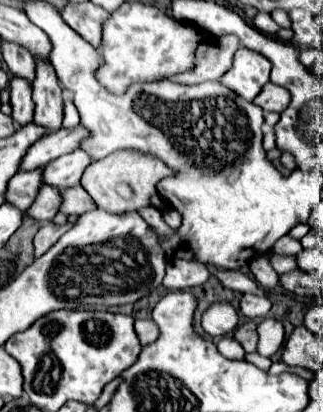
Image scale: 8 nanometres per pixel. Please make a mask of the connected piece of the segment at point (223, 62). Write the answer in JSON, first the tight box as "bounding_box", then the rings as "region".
{"bounding_box":[171,35,239,85],"region":[[[235,35],[225,37],[207,37],[197,51],[197,67],[189,73],[181,73],[171,77],[171,81],[183,85],[199,85],[203,81],[217,81],[231,69],[235,51],[239,49],[239,41]]]}

